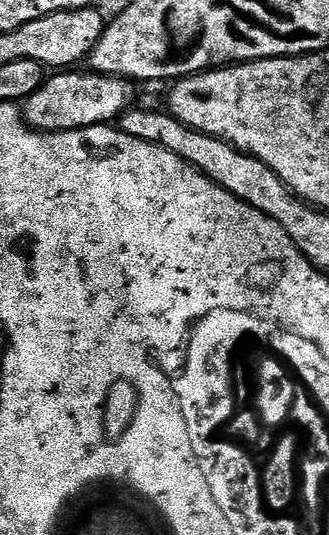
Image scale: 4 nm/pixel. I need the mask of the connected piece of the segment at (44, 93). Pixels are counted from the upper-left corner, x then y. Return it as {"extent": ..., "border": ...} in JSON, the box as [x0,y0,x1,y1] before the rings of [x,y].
{"extent":[24,70,134,132],"border":[[[58,70],[47,75],[39,88],[24,101],[24,119],[35,132],[67,132],[91,128],[97,124],[110,124],[117,121],[122,113],[131,107],[134,92],[131,81],[120,76],[105,76],[102,72],[85,70]]]}

